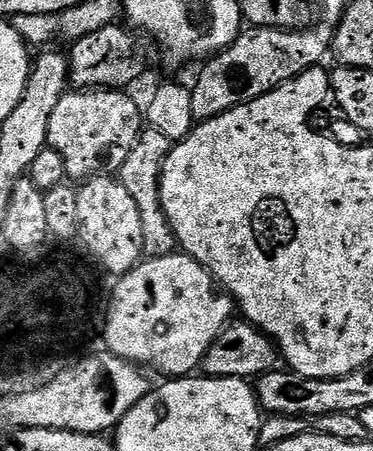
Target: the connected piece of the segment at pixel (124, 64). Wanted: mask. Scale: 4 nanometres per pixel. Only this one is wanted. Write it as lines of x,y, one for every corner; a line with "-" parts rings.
113,25
98,29
98,33
86,33
86,37
71,44
68,56
68,81
76,89
128,89
135,79
140,79
152,67
152,58
158,55
158,47
149,36
137,33
127,26

